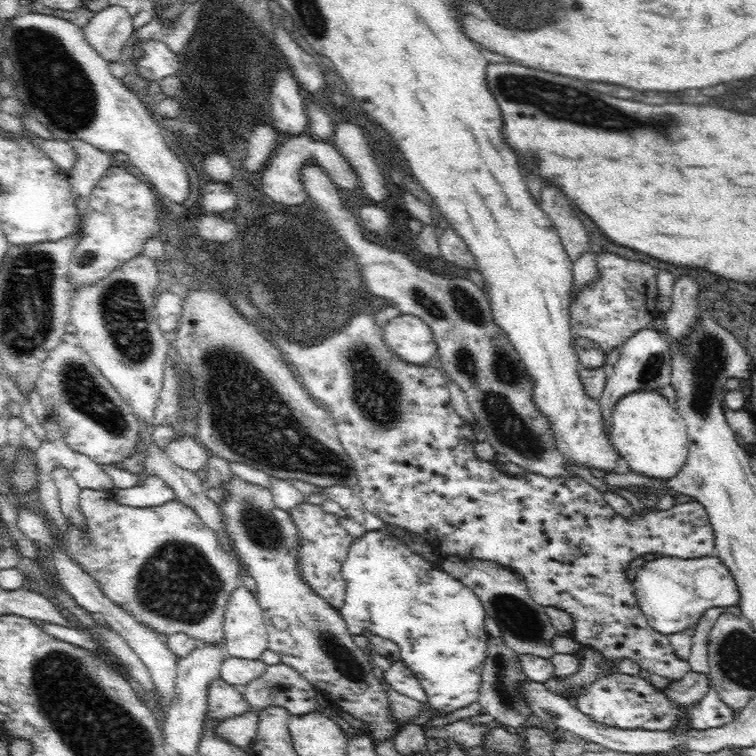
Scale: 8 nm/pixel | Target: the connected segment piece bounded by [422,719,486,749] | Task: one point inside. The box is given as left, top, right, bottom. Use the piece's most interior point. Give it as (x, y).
(467, 735)

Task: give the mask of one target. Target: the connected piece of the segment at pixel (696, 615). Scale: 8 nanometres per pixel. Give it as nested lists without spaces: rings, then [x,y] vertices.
[[[716,557],[658,558],[638,570],[634,578],[634,599],[648,624],[670,636],[694,626],[708,608],[738,606],[738,589],[732,575]]]

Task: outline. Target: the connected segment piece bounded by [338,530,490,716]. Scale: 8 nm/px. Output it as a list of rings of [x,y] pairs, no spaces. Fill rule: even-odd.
[[[384,530],[367,531],[362,537],[355,538],[348,557],[341,564],[341,575],[345,581],[345,600],[338,614],[344,619],[345,626],[353,635],[375,634],[396,643],[402,663],[416,675],[426,691],[430,707],[446,716],[448,712],[478,702],[481,669],[490,636],[484,627],[484,605],[470,588],[446,571],[440,571],[437,564],[418,556],[400,538]]]

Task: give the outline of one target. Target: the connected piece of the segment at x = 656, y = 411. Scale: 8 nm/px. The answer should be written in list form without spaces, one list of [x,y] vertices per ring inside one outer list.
[[[658,390],[628,393],[616,402],[611,413],[609,444],[631,470],[658,479],[680,472],[688,456],[688,435],[685,434],[684,419],[662,393]]]

